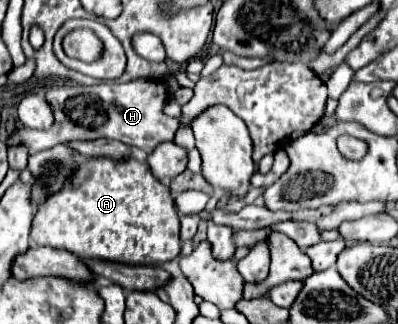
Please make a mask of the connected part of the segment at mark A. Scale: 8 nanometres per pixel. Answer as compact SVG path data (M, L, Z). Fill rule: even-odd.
M90 158L78 166L62 192L38 208L30 238L34 246L68 250L82 260L150 266L178 258L180 218L170 188L152 178L146 162Z

